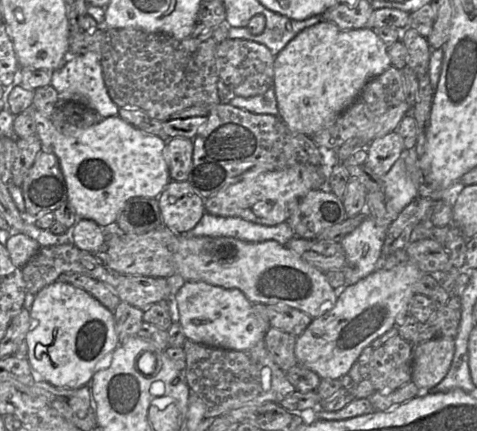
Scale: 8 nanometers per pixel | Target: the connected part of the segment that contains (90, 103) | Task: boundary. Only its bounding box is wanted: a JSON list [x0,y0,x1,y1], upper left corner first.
[51,52,120,121]

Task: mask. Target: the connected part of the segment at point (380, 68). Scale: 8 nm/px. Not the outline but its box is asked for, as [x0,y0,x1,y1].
[274,21,391,136]

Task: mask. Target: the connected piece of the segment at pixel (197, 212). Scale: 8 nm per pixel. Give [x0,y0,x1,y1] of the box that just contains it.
[157,181,205,235]

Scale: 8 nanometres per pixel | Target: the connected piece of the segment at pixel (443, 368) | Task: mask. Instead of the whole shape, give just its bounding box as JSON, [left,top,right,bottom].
[412,337,455,389]

